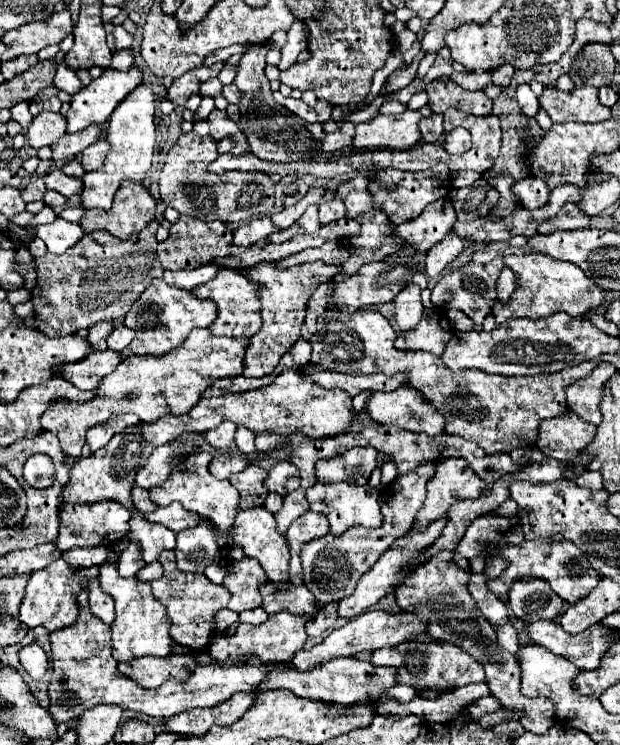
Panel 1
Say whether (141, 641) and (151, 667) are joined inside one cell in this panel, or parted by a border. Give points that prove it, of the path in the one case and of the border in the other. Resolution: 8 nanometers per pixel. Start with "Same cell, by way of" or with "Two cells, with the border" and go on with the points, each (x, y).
Two cells, with the border (117, 662), (133, 661), (134, 659), (145, 656), (154, 656), (157, 658), (162, 658), (169, 657), (171, 654), (173, 654)

